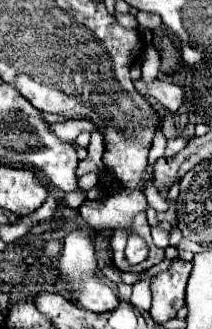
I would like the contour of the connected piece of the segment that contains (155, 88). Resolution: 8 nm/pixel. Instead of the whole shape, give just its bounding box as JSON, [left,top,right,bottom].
[135,79,183,113]

